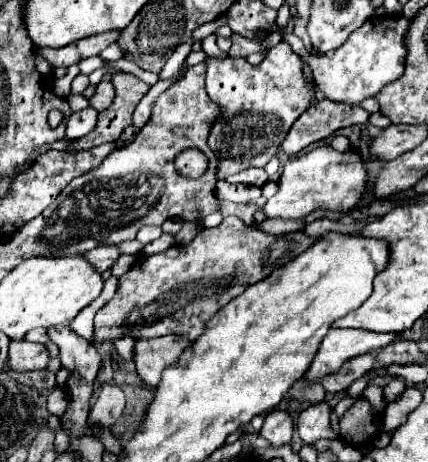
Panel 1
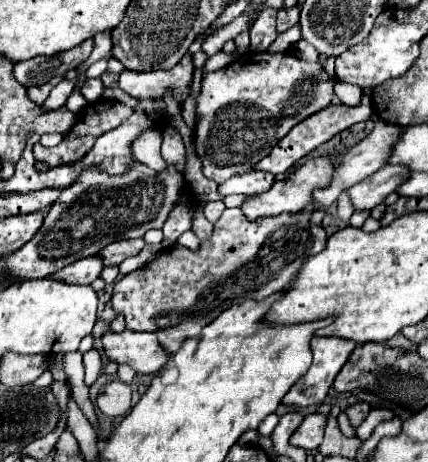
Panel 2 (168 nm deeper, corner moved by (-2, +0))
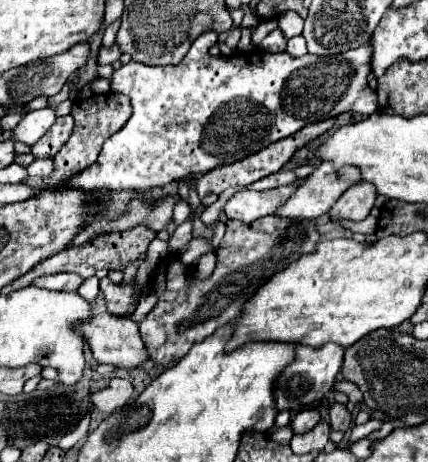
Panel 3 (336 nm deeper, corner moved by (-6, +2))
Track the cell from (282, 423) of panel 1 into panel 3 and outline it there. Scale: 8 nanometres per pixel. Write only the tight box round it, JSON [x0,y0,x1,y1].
[290,408,322,434]

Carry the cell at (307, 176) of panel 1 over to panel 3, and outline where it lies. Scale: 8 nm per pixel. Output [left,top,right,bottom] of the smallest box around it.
[224,184,298,222]

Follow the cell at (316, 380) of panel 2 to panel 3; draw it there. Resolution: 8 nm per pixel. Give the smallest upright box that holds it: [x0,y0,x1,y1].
[274,344,344,410]

